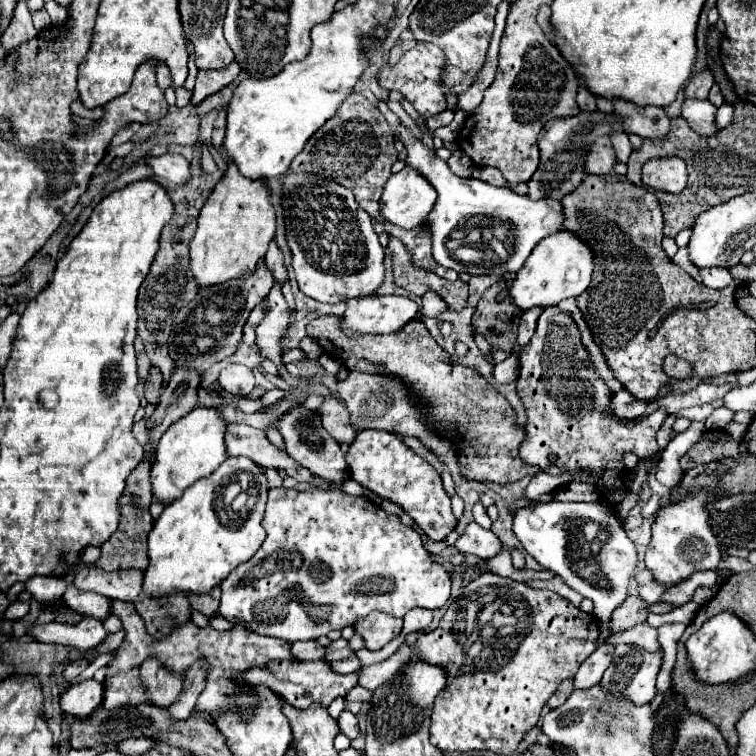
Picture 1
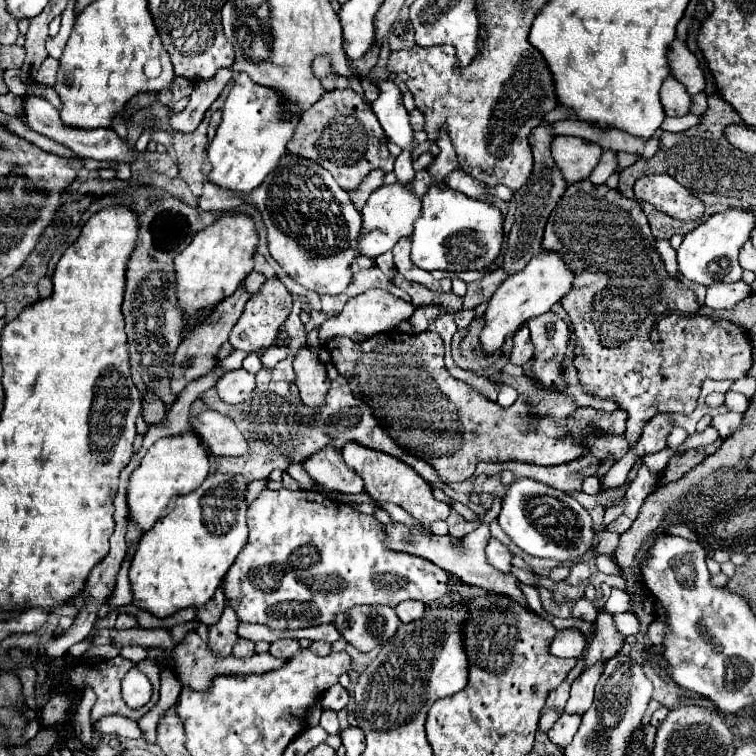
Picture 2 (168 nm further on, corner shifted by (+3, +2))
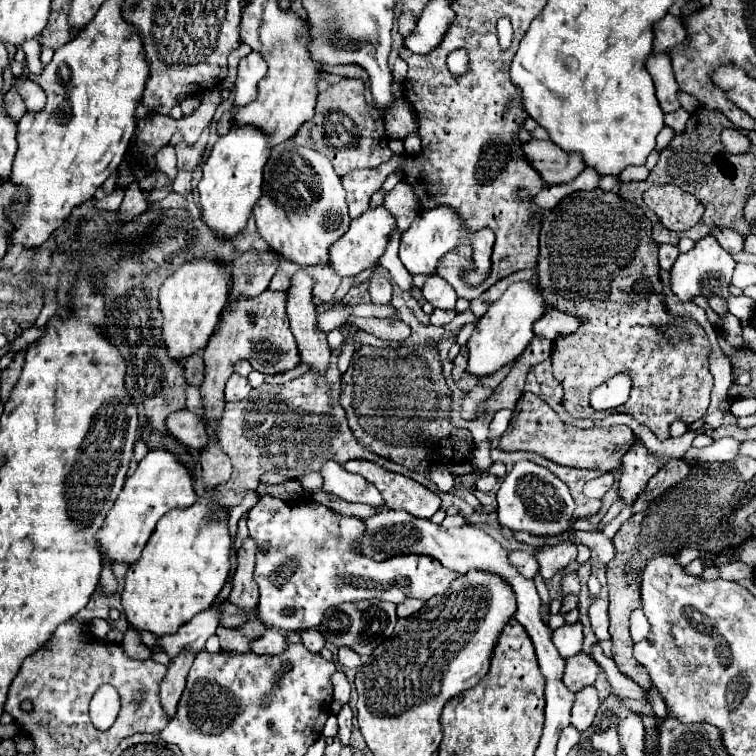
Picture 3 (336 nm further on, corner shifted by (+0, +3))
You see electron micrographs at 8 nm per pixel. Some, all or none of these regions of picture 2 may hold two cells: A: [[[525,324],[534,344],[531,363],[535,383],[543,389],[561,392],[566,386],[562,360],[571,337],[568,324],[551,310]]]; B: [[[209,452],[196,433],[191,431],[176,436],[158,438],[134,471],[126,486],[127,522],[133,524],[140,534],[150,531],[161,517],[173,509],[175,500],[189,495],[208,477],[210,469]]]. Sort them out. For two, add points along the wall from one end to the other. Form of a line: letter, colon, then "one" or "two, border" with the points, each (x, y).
A: one
B: one

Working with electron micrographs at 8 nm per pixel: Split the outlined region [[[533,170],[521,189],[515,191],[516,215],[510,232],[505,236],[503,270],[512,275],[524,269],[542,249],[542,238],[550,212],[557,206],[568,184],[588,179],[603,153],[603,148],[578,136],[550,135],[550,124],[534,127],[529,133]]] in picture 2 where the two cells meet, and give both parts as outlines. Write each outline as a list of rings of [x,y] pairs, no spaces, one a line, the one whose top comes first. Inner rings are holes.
[[[550,124],[538,125],[529,133],[533,170],[523,187],[515,191],[516,215],[514,215],[514,223],[510,227],[510,232],[505,236],[504,252],[502,252],[503,270],[509,275],[524,269],[534,256],[543,251],[542,238],[546,222],[550,212],[554,210],[568,188],[550,152],[551,141],[553,141],[553,136],[550,135]]]
[[[557,136],[551,141],[550,152],[566,184],[574,184],[588,179],[603,148],[578,136]]]

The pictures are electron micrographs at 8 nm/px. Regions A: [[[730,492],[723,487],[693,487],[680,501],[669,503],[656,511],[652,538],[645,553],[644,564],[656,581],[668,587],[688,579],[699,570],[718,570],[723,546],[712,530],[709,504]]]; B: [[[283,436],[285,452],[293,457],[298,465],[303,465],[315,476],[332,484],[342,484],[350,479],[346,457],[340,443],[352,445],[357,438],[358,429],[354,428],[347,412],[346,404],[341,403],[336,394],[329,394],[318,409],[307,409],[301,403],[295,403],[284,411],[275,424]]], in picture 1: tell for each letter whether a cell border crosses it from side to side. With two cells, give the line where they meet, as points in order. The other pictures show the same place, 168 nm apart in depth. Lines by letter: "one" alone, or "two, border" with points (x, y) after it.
A: one
B: two, border (319, 409), (322, 426), (339, 443)

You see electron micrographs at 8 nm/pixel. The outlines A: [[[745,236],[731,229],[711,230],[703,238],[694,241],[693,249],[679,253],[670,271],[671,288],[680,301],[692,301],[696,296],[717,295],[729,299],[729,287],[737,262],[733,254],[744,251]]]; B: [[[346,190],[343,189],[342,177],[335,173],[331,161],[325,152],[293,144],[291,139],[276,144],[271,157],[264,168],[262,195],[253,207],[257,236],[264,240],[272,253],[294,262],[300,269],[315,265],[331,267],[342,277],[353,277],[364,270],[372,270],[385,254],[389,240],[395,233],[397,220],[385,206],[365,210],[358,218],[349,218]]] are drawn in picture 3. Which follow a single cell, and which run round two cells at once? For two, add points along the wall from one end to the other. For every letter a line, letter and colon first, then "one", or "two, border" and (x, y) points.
A: two, border (710, 233), (723, 248), (732, 254)
B: two, border (352, 219), (344, 233), (328, 249), (329, 266)

